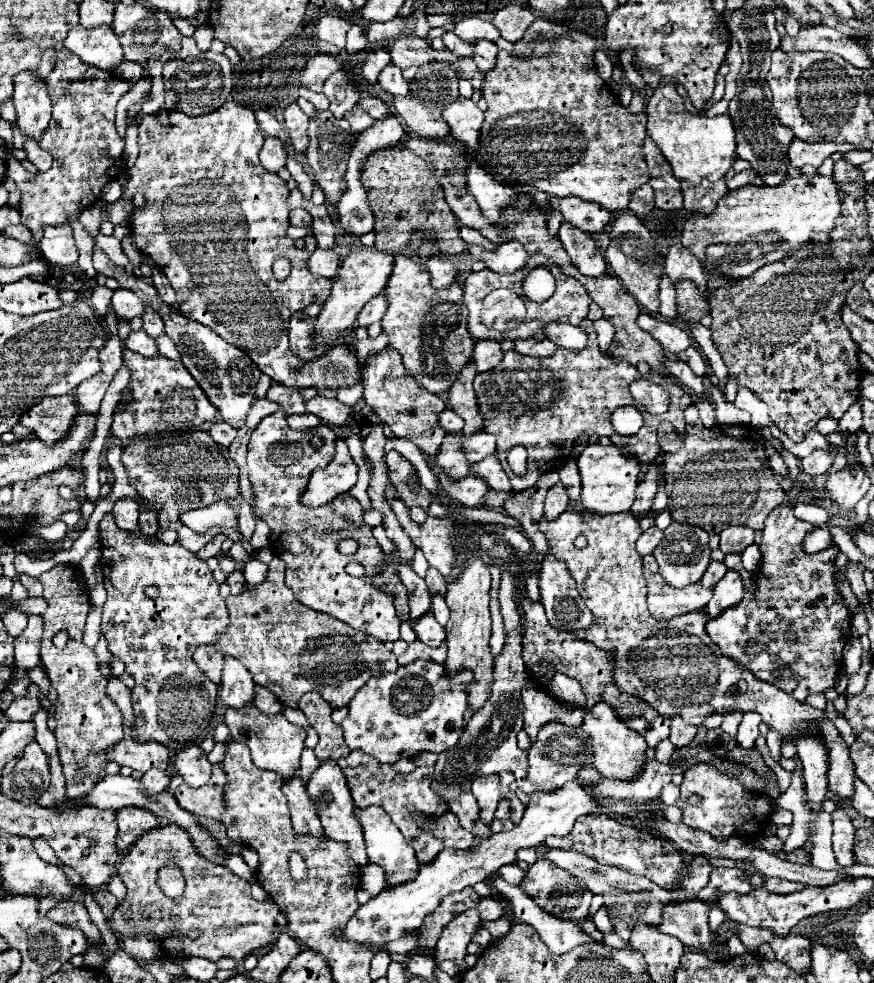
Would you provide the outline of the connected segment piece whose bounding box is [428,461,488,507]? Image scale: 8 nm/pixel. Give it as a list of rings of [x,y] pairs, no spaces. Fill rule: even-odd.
[[[428,461],[428,467],[438,477],[438,481],[440,481],[440,485],[442,485],[446,495],[450,495],[452,499],[460,501],[466,507],[482,507],[484,493],[488,491],[488,485],[480,477],[468,475],[468,477],[462,477],[458,481],[452,481],[452,477],[446,475],[440,465]]]

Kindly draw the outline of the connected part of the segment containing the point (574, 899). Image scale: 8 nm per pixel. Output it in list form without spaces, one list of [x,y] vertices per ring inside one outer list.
[[[538,859],[534,865],[528,867],[528,875],[522,881],[522,889],[536,901],[536,905],[546,909],[554,917],[566,917],[570,921],[582,921],[588,917],[592,893],[584,889],[584,885],[576,881],[576,877],[572,877],[568,871],[560,869],[548,859]]]

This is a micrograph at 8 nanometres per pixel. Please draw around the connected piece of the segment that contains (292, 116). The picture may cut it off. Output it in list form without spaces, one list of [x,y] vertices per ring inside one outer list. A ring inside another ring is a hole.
[[[292,103],[284,109],[284,127],[286,127],[288,139],[294,147],[294,151],[302,153],[308,147],[308,135],[306,135],[308,117],[304,115],[304,111],[296,103]]]

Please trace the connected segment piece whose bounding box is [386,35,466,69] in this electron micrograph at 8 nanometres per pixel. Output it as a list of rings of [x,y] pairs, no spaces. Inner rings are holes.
[[[402,35],[394,41],[388,41],[386,51],[390,53],[390,63],[400,67],[400,69],[406,69],[406,67],[412,67],[412,65],[420,67],[420,65],[426,65],[430,61],[452,61],[456,67],[460,67],[466,61],[466,57],[458,59],[448,49],[436,51],[436,49],[428,47],[424,39],[410,37],[410,35]]]

